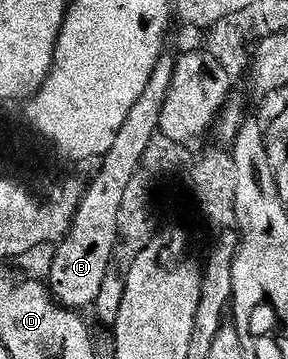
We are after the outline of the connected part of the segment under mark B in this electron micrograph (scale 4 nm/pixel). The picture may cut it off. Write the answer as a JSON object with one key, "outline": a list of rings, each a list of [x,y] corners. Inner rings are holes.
{"outline":[[[163,55],[156,63],[152,79],[148,79],[148,87],[144,87],[143,94],[136,101],[136,107],[132,107],[128,119],[124,119],[124,127],[120,127],[116,143],[112,143],[105,157],[101,158],[99,165],[102,166],[99,167],[94,182],[85,188],[70,234],[63,237],[53,250],[54,262],[50,265],[48,288],[54,299],[66,308],[82,311],[86,306],[93,306],[100,295],[105,277],[112,271],[120,203],[123,202],[124,191],[127,190],[137,165],[154,137],[159,135],[161,112],[172,86],[174,65],[175,58],[170,55]]]}

